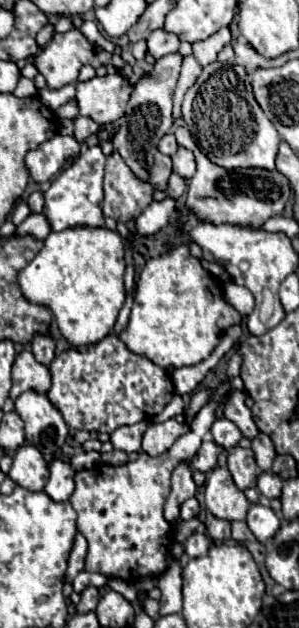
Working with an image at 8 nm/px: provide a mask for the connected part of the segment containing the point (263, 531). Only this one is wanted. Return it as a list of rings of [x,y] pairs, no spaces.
[[[253,503],[247,513],[247,525],[253,531],[253,535],[265,543],[267,539],[273,537],[273,533],[281,527],[281,521],[273,513],[271,507],[265,507],[261,503]]]

